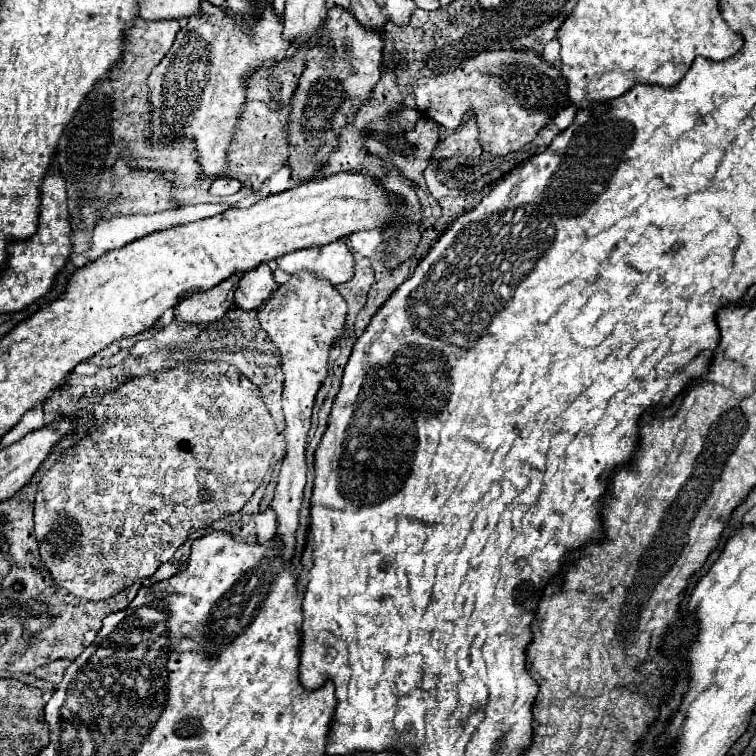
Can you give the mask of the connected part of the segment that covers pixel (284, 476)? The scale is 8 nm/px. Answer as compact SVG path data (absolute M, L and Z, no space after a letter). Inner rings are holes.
M296 273L288 283L280 285L276 293L262 305L258 311L258 321L262 329L268 333L272 343L276 345L282 357L284 371L284 417L286 417L286 457L278 475L276 497L272 499L272 507L278 515L278 531L280 543L284 549L280 551L284 559L292 557L296 545L296 529L298 529L298 509L302 505L302 491L306 485L306 441L310 431L310 417L316 393L328 375L328 353L334 343L344 333L346 319L346 301L332 287L332 283L316 277L314 273Z

